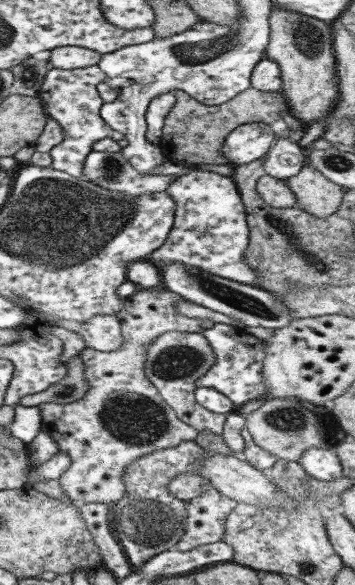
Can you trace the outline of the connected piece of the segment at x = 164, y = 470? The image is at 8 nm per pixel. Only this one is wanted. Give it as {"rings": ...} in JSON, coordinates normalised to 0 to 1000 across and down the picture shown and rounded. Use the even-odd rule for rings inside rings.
{"rings":[[[549,752],[513,754],[490,766],[420,774],[358,795],[341,815],[355,843],[341,855],[315,860],[307,899],[369,964],[411,962],[425,952],[490,938],[513,921],[527,897],[524,856],[479,843],[476,826],[504,809],[558,810],[566,781],[572,768]]]}

